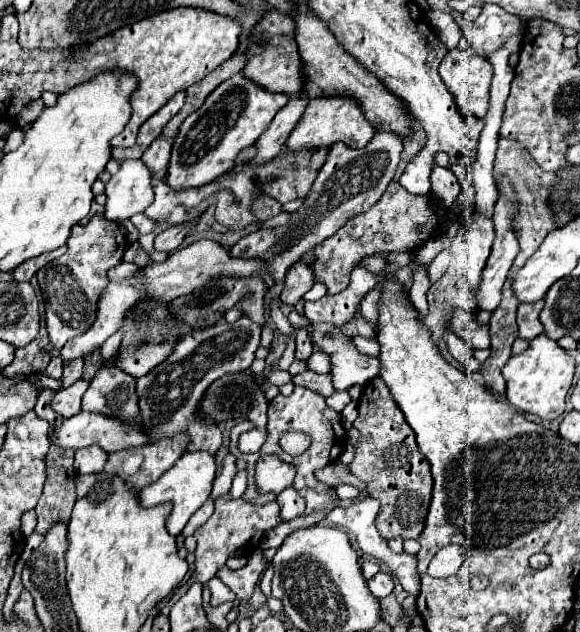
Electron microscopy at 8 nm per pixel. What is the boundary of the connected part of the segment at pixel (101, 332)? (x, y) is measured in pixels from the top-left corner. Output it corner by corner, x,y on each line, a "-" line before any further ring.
212,240
192,242
186,248
172,252
166,262
162,262
162,264
152,262
152,264
144,266
144,270
140,270
140,274
136,274
134,278
128,278
126,282
110,282
106,286
106,290
102,292
102,298
98,300
98,314
96,314
94,326
90,330
86,330
86,334
66,342
66,346
60,350
60,354
62,354
64,362
68,362
72,358
92,352
94,346
104,344
116,330
120,330
122,318
126,318
126,310
130,310
130,306
136,306
142,298
146,298
146,294
150,294
150,298
158,298
158,302
172,302
174,298
190,294
194,288
208,284
210,278
254,276
256,272
266,272
266,264
262,260
232,258
230,252
226,252
218,242
212,242

